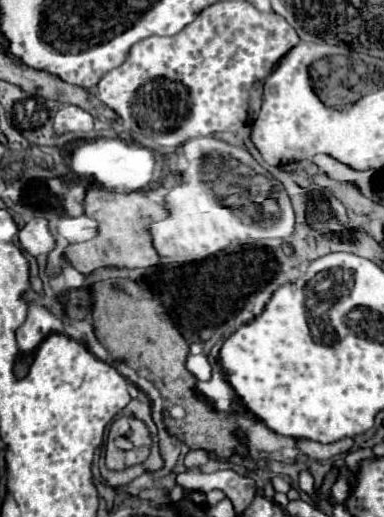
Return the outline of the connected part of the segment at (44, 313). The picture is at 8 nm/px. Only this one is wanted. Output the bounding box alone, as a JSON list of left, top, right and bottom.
[17,305,65,351]

